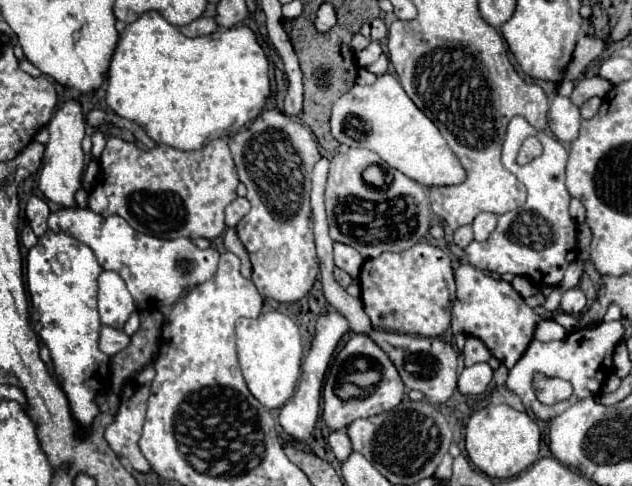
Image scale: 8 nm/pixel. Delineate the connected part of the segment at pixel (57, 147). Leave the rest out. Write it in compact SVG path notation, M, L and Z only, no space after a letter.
M66 100L52 116L52 120L46 124L48 132L50 132L50 140L46 146L46 154L44 154L44 162L42 162L42 170L40 170L40 180L38 186L42 190L42 194L56 202L62 204L66 208L72 208L74 202L74 194L80 188L80 178L84 172L84 152L82 152L82 138L85 136L85 115L82 114L82 106L78 100Z

